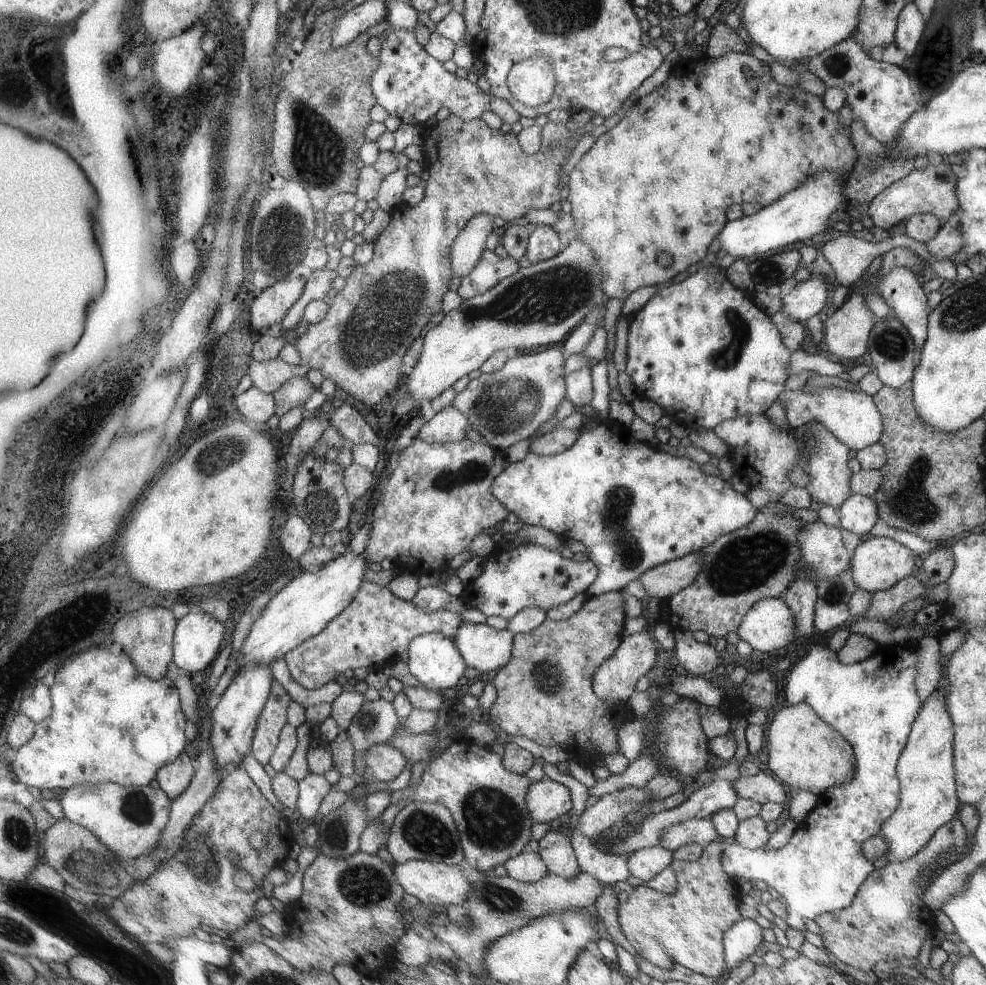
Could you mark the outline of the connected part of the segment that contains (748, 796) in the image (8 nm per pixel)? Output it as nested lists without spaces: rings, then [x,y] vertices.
[[[759,772],[751,778],[737,778],[733,782],[733,788],[737,792],[739,798],[743,800],[753,800],[757,802],[759,806],[767,804],[767,802],[773,802],[773,804],[783,804],[785,800],[785,792],[783,792],[783,786],[779,782],[775,782],[771,776]]]

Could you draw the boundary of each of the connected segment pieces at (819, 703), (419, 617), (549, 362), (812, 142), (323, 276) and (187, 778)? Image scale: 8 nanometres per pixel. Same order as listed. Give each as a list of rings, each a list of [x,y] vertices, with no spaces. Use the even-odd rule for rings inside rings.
[[[907,642],[903,646],[881,646],[871,656],[867,656],[867,660],[849,666],[841,664],[837,660],[837,654],[827,646],[815,644],[803,658],[793,664],[791,672],[785,676],[785,704],[809,704],[821,720],[825,720],[831,728],[843,734],[843,738],[853,746],[857,758],[857,774],[853,776],[853,780],[817,796],[815,808],[801,820],[799,828],[791,834],[789,842],[783,848],[747,850],[741,844],[731,844],[721,854],[721,864],[731,878],[745,878],[749,882],[763,880],[775,894],[775,898],[779,898],[787,906],[787,918],[783,922],[789,926],[789,932],[795,930],[803,934],[805,920],[815,920],[819,914],[845,910],[857,896],[865,878],[869,878],[869,874],[875,870],[873,862],[863,856],[861,844],[877,836],[881,826],[899,806],[901,782],[897,774],[897,760],[907,746],[907,734],[911,734],[915,714],[921,706],[913,686],[919,648],[909,648],[911,644],[913,642]]]
[[[365,582],[355,602],[349,604],[339,618],[335,618],[325,632],[297,646],[291,654],[285,656],[291,676],[307,690],[321,688],[329,682],[335,682],[339,674],[349,676],[357,668],[369,668],[375,664],[383,666],[389,660],[395,660],[403,652],[407,654],[411,642],[423,634],[445,634],[457,638],[459,630],[465,626],[461,614],[453,610],[439,610],[433,614],[421,612],[413,602],[401,600],[389,586]]]
[[[561,344],[535,352],[521,352],[495,374],[481,374],[457,396],[453,408],[459,408],[489,446],[505,450],[521,440],[531,440],[541,426],[557,414],[561,402],[569,396],[565,378],[565,350]]]
[[[727,52],[719,58],[707,58],[707,56],[683,56],[671,70],[669,78],[655,88],[651,94],[635,100],[635,104],[629,108],[629,112],[623,116],[623,120],[611,128],[607,134],[599,134],[597,132],[597,142],[591,146],[589,152],[583,154],[581,162],[575,166],[575,170],[569,176],[569,202],[573,206],[573,218],[575,218],[575,236],[585,242],[597,260],[599,270],[603,272],[603,292],[607,298],[619,298],[619,302],[623,302],[631,292],[635,292],[637,288],[643,286],[657,286],[667,282],[669,278],[677,276],[679,272],[687,270],[691,264],[697,264],[699,260],[703,260],[707,256],[707,246],[711,244],[711,240],[715,240],[715,236],[725,228],[727,224],[727,210],[733,204],[761,204],[763,208],[771,206],[773,202],[777,202],[779,198],[783,198],[785,194],[789,194],[791,190],[795,190],[797,186],[803,186],[807,182],[807,178],[813,178],[813,174],[821,174],[823,170],[835,170],[835,172],[849,172],[851,166],[857,162],[857,150],[851,142],[851,132],[849,128],[841,128],[837,124],[837,114],[833,114],[831,110],[823,108],[823,98],[817,98],[813,94],[803,92],[801,88],[787,88],[777,84],[771,78],[771,72],[763,66],[761,56],[753,58],[749,54],[735,54],[735,52]],[[743,68],[751,70],[751,76],[743,72]],[[659,254],[669,254],[673,260],[669,266],[661,268],[657,266],[655,258]]]
[[[319,270],[313,272],[313,276],[307,280],[307,288],[305,294],[299,298],[299,302],[293,306],[293,310],[287,314],[287,318],[283,320],[283,330],[293,330],[301,324],[301,320],[305,320],[305,312],[307,306],[313,300],[323,300],[325,296],[329,296],[329,292],[333,290],[333,280],[337,278],[337,272],[333,270]]]
[[[183,754],[179,760],[175,760],[173,764],[167,764],[159,772],[157,782],[175,800],[185,794],[185,790],[193,782],[195,774],[197,774],[197,760],[193,760],[189,754]]]

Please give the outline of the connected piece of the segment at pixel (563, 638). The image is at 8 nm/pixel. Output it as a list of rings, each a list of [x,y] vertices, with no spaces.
[[[605,592],[599,596],[587,596],[581,610],[569,620],[545,620],[539,628],[529,634],[515,634],[515,652],[507,668],[503,668],[493,680],[499,688],[499,700],[491,710],[491,722],[501,728],[503,734],[527,736],[541,746],[565,744],[569,758],[579,760],[585,766],[601,762],[601,756],[619,754],[617,730],[627,720],[627,704],[607,704],[597,694],[593,694],[593,674],[607,658],[621,646],[621,626],[623,626],[623,598],[619,592]]]

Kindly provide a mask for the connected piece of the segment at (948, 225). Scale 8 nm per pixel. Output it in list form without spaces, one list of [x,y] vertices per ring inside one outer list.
[[[951,216],[949,220],[943,220],[941,230],[925,246],[927,246],[929,254],[935,256],[937,260],[941,260],[941,258],[951,260],[965,246],[965,240],[963,240],[963,234],[959,228],[959,218]]]

